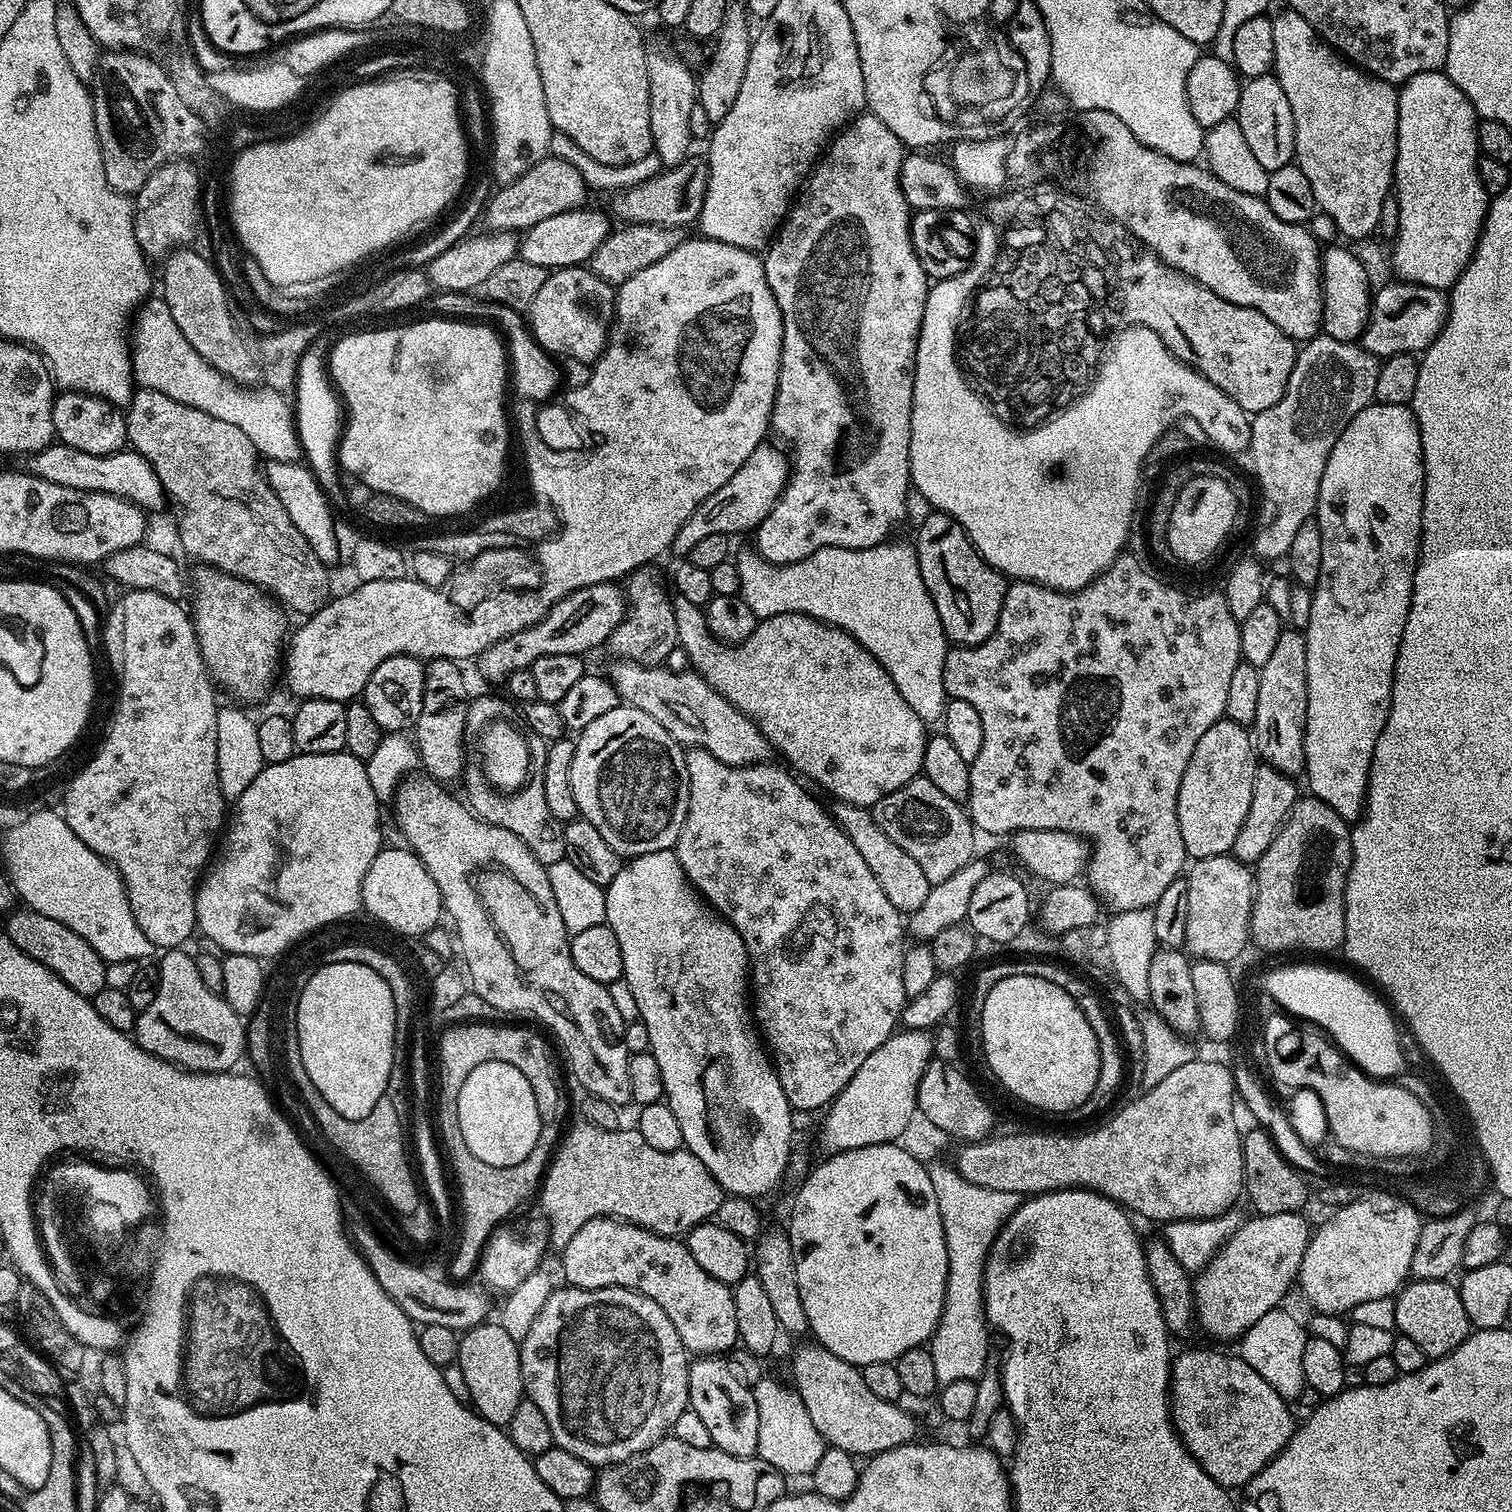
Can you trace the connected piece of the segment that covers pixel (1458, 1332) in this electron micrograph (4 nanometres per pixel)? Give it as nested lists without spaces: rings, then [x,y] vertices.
[[[1412,1280],[1405,1283],[1394,1299],[1395,1331],[1422,1346],[1430,1358],[1450,1354],[1470,1335],[1466,1306],[1462,1306],[1460,1289],[1455,1283],[1448,1280]]]

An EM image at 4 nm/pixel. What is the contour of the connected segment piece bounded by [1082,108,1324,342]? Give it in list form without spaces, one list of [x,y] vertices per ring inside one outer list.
[[[1095,108],[1094,110],[1088,110],[1088,113],[1086,124],[1092,132],[1096,133],[1100,140],[1087,153],[1086,158],[1088,158],[1088,161],[1084,164],[1084,190],[1082,189],[1082,192],[1104,216],[1124,226],[1129,237],[1135,238],[1149,252],[1153,252],[1173,272],[1180,272],[1184,276],[1189,276],[1191,280],[1198,281],[1202,286],[1214,290],[1214,294],[1218,294],[1218,298],[1222,298],[1226,302],[1234,302],[1243,308],[1258,310],[1258,314],[1266,314],[1266,318],[1270,318],[1270,322],[1274,322],[1274,326],[1278,326],[1278,330],[1286,333],[1291,340],[1307,342],[1321,331],[1324,319],[1322,248],[1321,245],[1316,245],[1315,238],[1307,232],[1309,229],[1305,225],[1282,222],[1282,218],[1278,218],[1278,214],[1274,214],[1274,210],[1270,210],[1267,200],[1258,196],[1251,196],[1242,190],[1236,190],[1232,186],[1228,186],[1225,182],[1220,181],[1207,167],[1201,166],[1199,163],[1175,160],[1158,150],[1145,148],[1142,142],[1138,142],[1138,138],[1134,138],[1130,126],[1126,126],[1126,122],[1122,122],[1122,118],[1114,118],[1114,114],[1110,114],[1110,110]]]

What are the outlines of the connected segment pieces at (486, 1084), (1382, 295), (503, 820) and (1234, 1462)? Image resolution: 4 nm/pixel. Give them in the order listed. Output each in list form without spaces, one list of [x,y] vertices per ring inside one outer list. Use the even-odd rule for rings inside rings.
[[[498,1060],[475,1066],[466,1082],[462,1082],[462,1090],[456,1099],[456,1120],[474,1158],[482,1158],[482,1162],[509,1170],[534,1150],[541,1126],[535,1095],[525,1075]]]
[[[1395,282],[1375,289],[1372,297],[1372,313],[1364,327],[1362,346],[1377,358],[1423,354],[1438,338],[1448,318],[1449,297],[1441,289]]]
[[[534,735],[527,737],[527,744],[531,772],[519,789],[511,794],[505,794],[495,790],[487,782],[480,782],[477,788],[469,790],[466,803],[480,820],[490,822],[494,826],[502,826],[502,830],[510,830],[510,834],[518,834],[518,838],[526,842],[530,854],[534,854],[534,858],[538,858],[540,864],[547,866],[564,859],[564,824],[558,818],[554,818],[554,814],[550,814],[550,806],[546,806],[546,790],[542,790],[548,744]]]
[[[1196,1348],[1181,1356],[1179,1353],[1173,1359],[1170,1407],[1172,1424],[1188,1453],[1200,1463],[1206,1474],[1210,1474],[1210,1478],[1214,1478],[1214,1482],[1229,1490],[1247,1486],[1288,1445],[1298,1427],[1297,1421],[1292,1421],[1292,1412],[1288,1409],[1291,1407],[1284,1397],[1277,1394],[1274,1386],[1270,1386],[1258,1370],[1251,1368],[1239,1354],[1227,1356],[1208,1348]]]

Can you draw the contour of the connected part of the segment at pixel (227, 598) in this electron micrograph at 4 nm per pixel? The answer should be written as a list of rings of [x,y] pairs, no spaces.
[[[207,566],[197,567],[196,572],[196,597],[192,600],[192,608],[190,604],[190,615],[192,617],[192,625],[196,627],[196,637],[198,637],[198,646],[200,653],[204,659],[204,667],[208,669],[213,681],[221,689],[225,688],[232,696],[237,696],[240,700],[260,700],[272,688],[272,683],[278,680],[278,673],[282,668],[282,649],[286,644],[286,632],[284,636],[284,616],[286,612],[283,607],[273,597],[269,596],[263,588],[256,588],[250,582],[239,580],[238,577],[230,575],[229,572],[220,572],[217,568]]]

